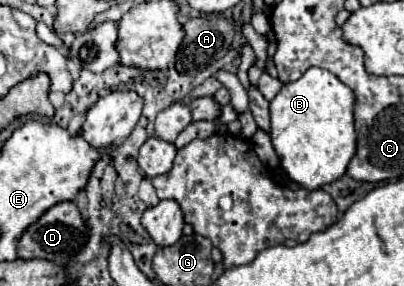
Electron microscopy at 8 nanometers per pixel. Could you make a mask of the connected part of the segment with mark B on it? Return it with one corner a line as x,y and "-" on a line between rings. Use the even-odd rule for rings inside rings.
310,68
296,82
284,84
270,102
270,138
286,174
306,190
318,190
342,178
356,154
354,92
332,72

